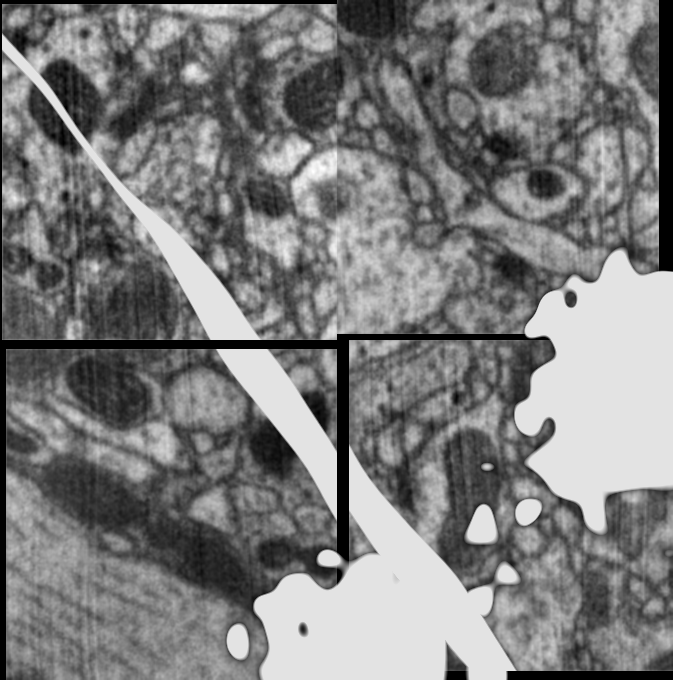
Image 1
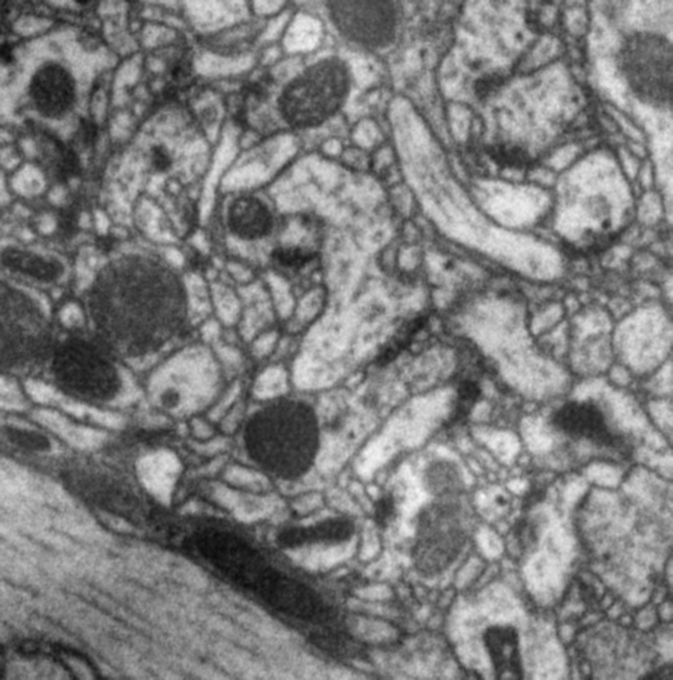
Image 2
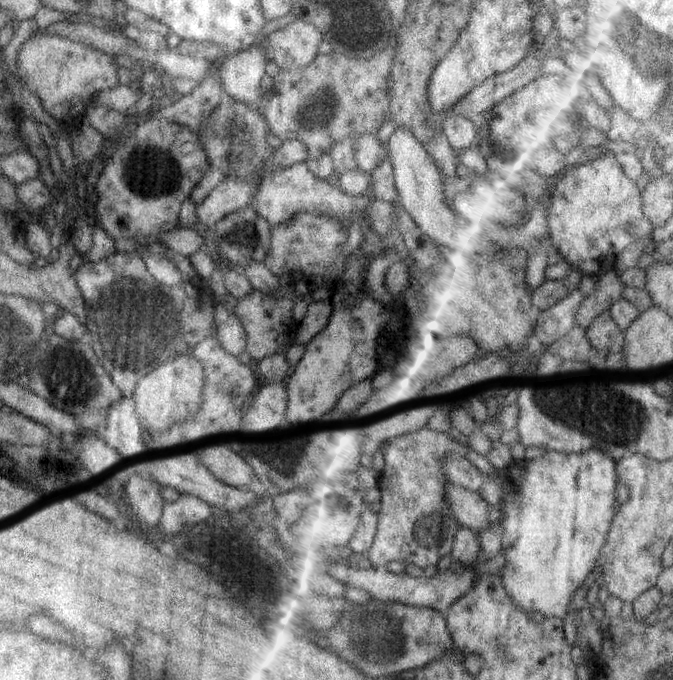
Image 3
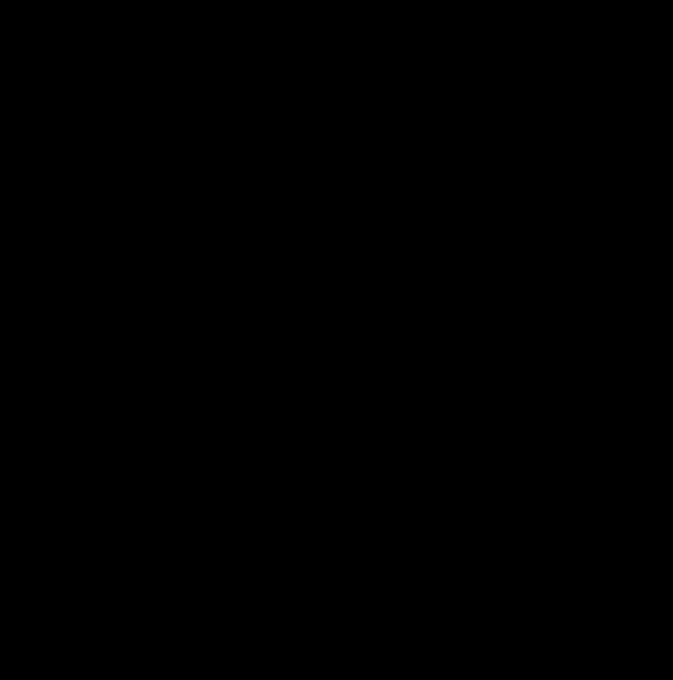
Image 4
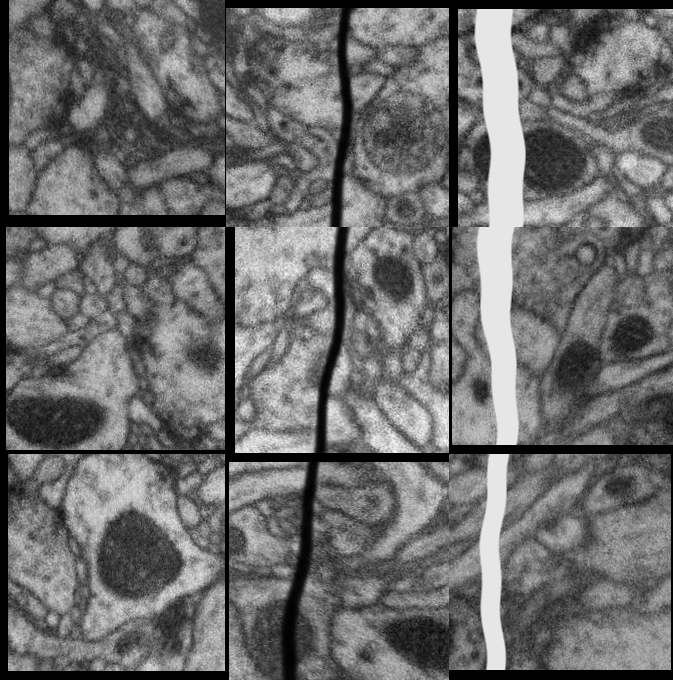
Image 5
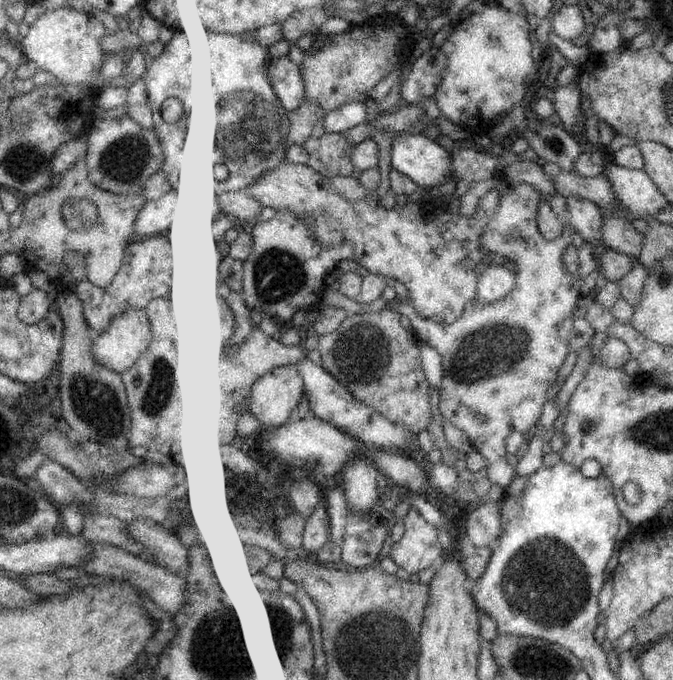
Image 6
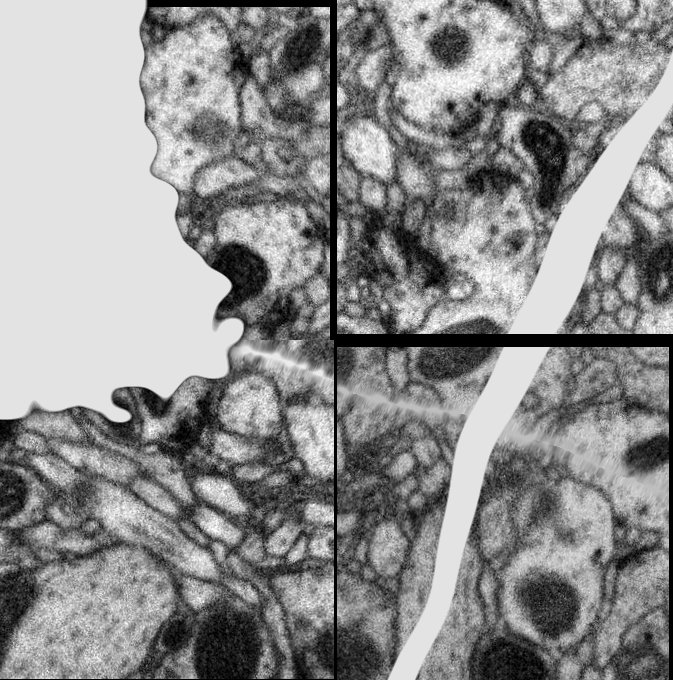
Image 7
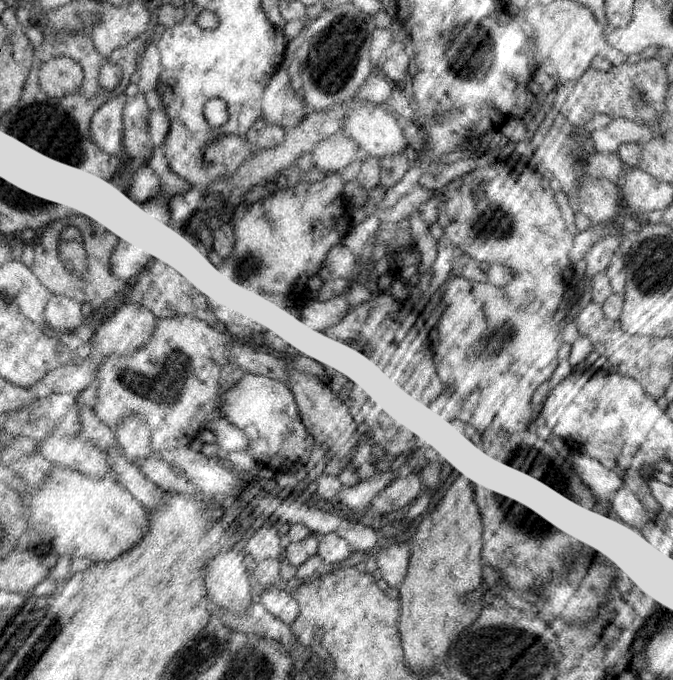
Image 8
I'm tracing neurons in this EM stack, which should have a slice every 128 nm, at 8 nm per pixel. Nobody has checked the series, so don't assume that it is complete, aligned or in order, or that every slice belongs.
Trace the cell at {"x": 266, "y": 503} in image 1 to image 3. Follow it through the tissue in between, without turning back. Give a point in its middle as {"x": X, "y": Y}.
{"x": 223, "y": 463}

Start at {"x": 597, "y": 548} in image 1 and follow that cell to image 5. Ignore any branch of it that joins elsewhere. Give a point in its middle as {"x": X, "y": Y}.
{"x": 37, "y": 551}

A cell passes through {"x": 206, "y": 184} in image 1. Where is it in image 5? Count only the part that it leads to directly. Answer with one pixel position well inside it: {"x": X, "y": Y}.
{"x": 548, "y": 159}

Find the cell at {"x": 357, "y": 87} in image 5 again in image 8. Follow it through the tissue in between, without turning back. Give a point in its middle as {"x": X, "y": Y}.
{"x": 282, "y": 105}

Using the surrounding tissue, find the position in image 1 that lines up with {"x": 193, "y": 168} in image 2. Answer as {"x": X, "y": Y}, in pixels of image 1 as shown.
{"x": 204, "y": 164}

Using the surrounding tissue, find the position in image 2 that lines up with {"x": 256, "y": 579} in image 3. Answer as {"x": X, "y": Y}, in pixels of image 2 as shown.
{"x": 260, "y": 582}

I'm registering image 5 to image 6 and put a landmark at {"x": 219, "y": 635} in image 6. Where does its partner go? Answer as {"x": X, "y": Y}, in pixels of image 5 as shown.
{"x": 434, "y": 651}

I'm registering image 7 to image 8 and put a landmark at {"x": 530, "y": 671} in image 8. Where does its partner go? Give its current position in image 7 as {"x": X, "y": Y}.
{"x": 522, "y": 677}

